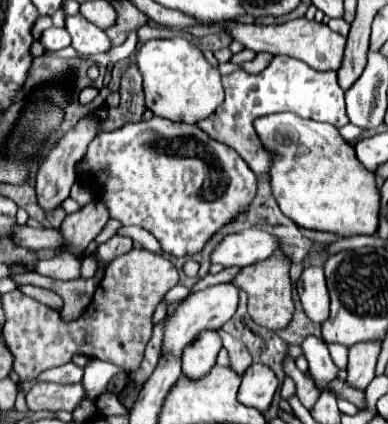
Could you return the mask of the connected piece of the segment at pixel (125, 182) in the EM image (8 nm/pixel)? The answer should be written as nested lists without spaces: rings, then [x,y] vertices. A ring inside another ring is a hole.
[[[157,116],[149,122],[123,124],[123,128],[113,132],[101,132],[89,144],[75,170],[83,184],[95,182],[93,178],[99,178],[99,174],[105,172],[107,180],[103,184],[95,184],[95,196],[107,206],[111,218],[125,226],[135,224],[149,230],[159,240],[163,252],[177,258],[199,252],[223,224],[247,208],[257,190],[257,176],[233,148],[209,138],[197,126],[179,124]]]

